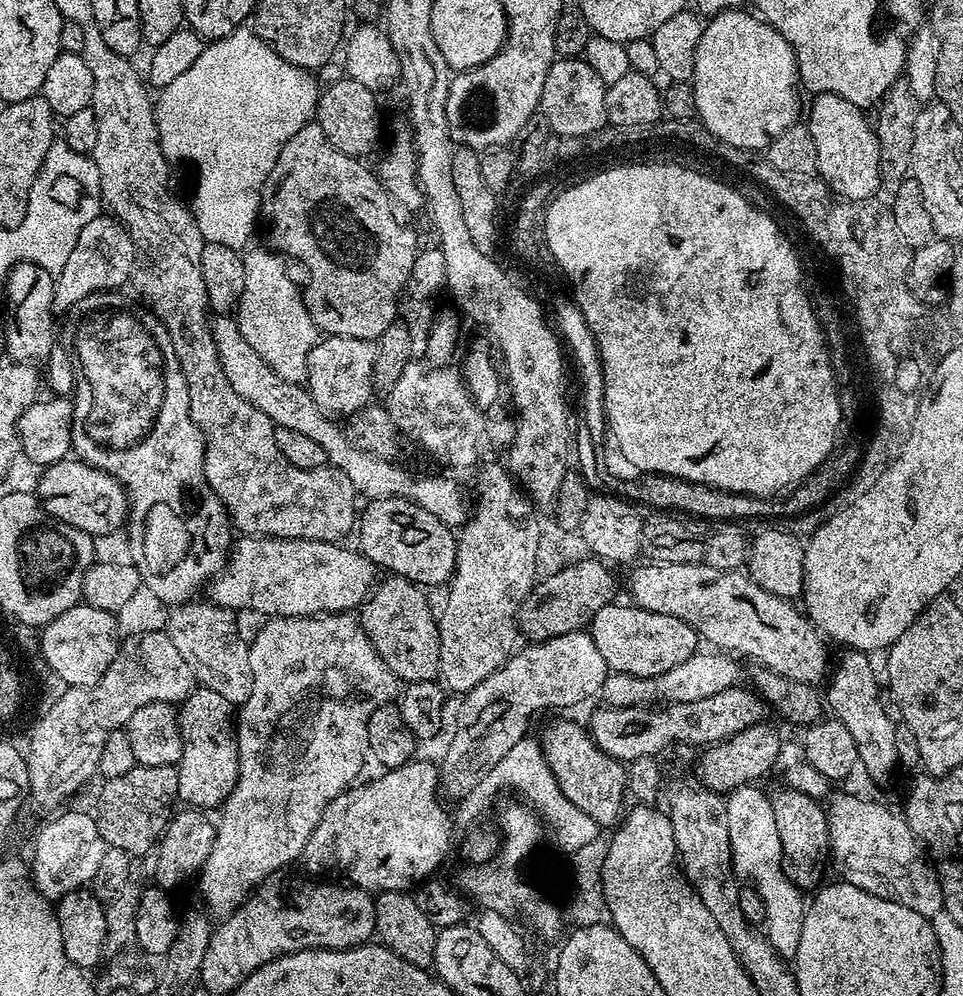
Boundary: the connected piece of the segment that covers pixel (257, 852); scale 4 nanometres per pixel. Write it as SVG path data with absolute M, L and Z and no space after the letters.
M331 612L329 616L274 616L265 619L261 624L264 625L257 630L256 637L251 637L248 645L250 667L253 670L250 698L247 698L246 702L238 708L238 723L236 724L236 741L240 755L238 778L234 790L222 805L222 811L219 813L220 820L218 819L216 824L216 845L214 850L210 850L210 858L204 863L204 871L198 877L200 896L205 904L203 907L216 918L223 918L237 912L268 877L277 875L281 870L287 869L284 868L287 864L292 864L295 860L297 863L303 857L306 842L310 834L314 834L314 826L318 826L326 806L339 792L343 792L357 779L355 776L359 774L360 767L364 764L364 756L366 760L369 755L370 714L374 714L378 706L389 703L398 692L395 683L388 684L388 680L390 681L388 668L374 655L372 643L368 640L364 627L355 615L347 612Z

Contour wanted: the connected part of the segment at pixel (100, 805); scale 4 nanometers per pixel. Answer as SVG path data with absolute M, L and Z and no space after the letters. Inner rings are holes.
M137 764L126 774L109 776L100 788L94 815L98 834L102 834L105 845L127 852L133 858L151 853L148 842L158 842L174 815L178 804L177 765L146 766Z

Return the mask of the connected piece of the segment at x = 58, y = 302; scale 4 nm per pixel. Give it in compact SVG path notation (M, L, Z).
M98 214L86 226L82 226L82 234L78 234L78 242L74 242L74 250L70 250L70 258L66 258L66 266L55 273L53 309L57 313L79 305L82 298L95 292L119 289L129 281L134 260L134 242L130 234L115 216Z

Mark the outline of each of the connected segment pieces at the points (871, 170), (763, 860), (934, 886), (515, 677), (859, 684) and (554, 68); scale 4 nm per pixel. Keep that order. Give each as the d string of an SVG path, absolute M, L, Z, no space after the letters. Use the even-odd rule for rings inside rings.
M821 92L811 97L812 105L806 108L806 123L810 134L814 138L814 154L818 154L815 171L818 176L829 184L837 197L845 200L870 200L881 191L880 159L878 158L878 142L873 125L865 113L846 98L838 98L834 94Z
M755 783L743 784L742 787L727 793L724 805L726 830L730 830L732 865L737 877L745 885L755 888L762 900L762 931L778 955L785 958L795 957L798 938L802 938L806 896L786 871L782 840L778 836L777 823L774 822L769 793L765 790L763 792Z
M834 796L826 804L829 849L831 859L836 859L844 871L843 883L858 886L858 890L866 890L866 894L898 902L898 906L906 906L929 918L944 911L940 876L903 815L899 811L891 812L876 800Z
M587 631L562 634L549 640L529 643L527 646L529 648L521 647L513 651L507 662L497 672L490 674L490 678L482 678L478 686L463 693L461 700L464 701L456 712L456 733L444 752L444 761L439 761L438 764L440 786L449 801L452 799L453 802L459 802L466 798L470 790L481 782L482 776L497 765L520 739L529 735L528 727L531 726L532 719L543 708L572 708L575 704L590 699L592 695L595 697L610 674L602 654L598 654L598 646L594 646Z
M855 650L845 651L840 660L840 669L831 673L826 692L826 704L831 715L840 720L846 730L854 738L854 746L858 746L859 767L872 780L884 780L895 768L898 768L896 751L894 750L894 734L897 721L886 718L884 709L885 697L880 696L880 688L876 685L876 676L872 673L872 664L867 655Z
M557 58L552 61L550 70L546 74L546 82L542 82L542 98L538 109L539 115L546 118L557 137L588 136L594 134L608 124L606 114L606 86L594 70L590 70L588 63L582 58Z

